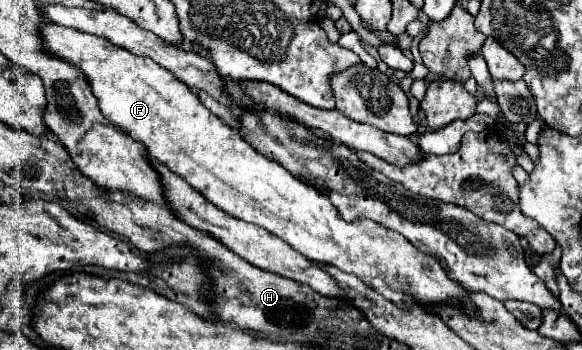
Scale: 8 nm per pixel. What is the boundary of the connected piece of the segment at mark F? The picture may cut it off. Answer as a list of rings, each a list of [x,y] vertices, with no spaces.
[[[44,23],[40,27],[40,39],[44,45],[44,51],[52,57],[58,57],[62,61],[68,61],[72,67],[80,69],[84,77],[88,79],[92,93],[98,99],[100,111],[104,117],[114,123],[116,127],[124,129],[128,135],[132,135],[136,141],[140,141],[150,157],[158,159],[162,165],[172,169],[172,173],[180,175],[186,183],[190,183],[196,191],[200,191],[210,203],[214,203],[218,209],[226,211],[232,217],[238,217],[248,223],[256,223],[270,233],[284,239],[290,247],[294,247],[298,253],[304,253],[304,257],[312,261],[324,261],[328,265],[338,267],[344,273],[352,273],[358,279],[362,279],[370,289],[384,295],[390,301],[400,303],[404,295],[410,295],[416,303],[434,305],[446,299],[456,299],[474,315],[474,305],[468,301],[466,291],[456,283],[450,281],[440,263],[420,253],[410,241],[406,241],[400,233],[388,231],[382,225],[370,221],[370,219],[356,219],[356,221],[344,221],[338,213],[338,209],[328,201],[326,195],[318,193],[314,187],[300,183],[294,175],[290,175],[284,167],[278,163],[266,159],[258,151],[254,151],[240,133],[226,125],[220,117],[210,113],[194,91],[190,91],[182,81],[178,81],[170,71],[160,67],[150,57],[138,57],[130,53],[124,47],[118,47],[110,43],[104,37],[90,35],[72,27],[62,27],[56,23]]]

